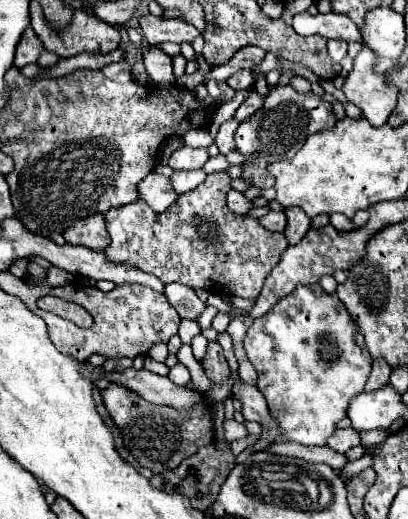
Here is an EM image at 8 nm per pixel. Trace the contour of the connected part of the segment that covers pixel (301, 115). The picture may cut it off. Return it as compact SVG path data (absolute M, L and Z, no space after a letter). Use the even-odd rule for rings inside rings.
M289 84L271 88L267 94L267 100L265 100L265 108L257 110L251 116L251 120L243 120L235 132L235 146L243 156L247 156L247 162L241 166L241 170L243 170L241 180L251 186L257 186L257 188L271 188L273 178L271 176L267 178L267 170L265 170L267 164L295 156L295 152L303 146L309 132L315 134L315 132L333 128L335 122L337 122L337 118L335 118L331 104L325 102L321 96L315 96L313 92L299 94ZM261 146L263 146L263 150L261 150ZM253 154L257 154L259 158L251 160Z

